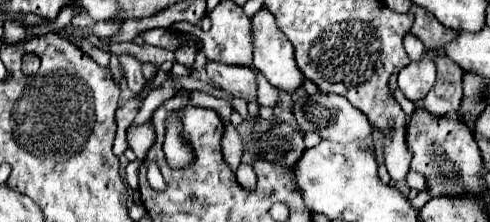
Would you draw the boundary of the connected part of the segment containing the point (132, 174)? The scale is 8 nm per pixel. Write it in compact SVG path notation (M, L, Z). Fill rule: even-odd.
M138 160L129 162L126 167L126 181L132 189L138 188L138 169L141 162Z

